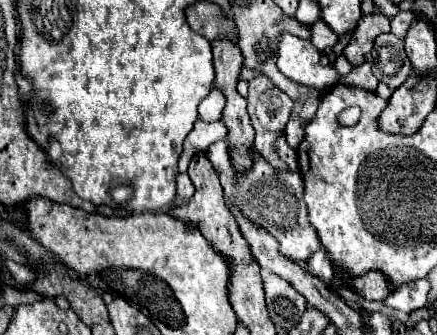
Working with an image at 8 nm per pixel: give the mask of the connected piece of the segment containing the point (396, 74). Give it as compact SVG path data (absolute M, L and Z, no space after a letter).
M381 33L373 45L373 75L389 89L397 89L409 75L411 63L403 51L403 39L393 33Z

